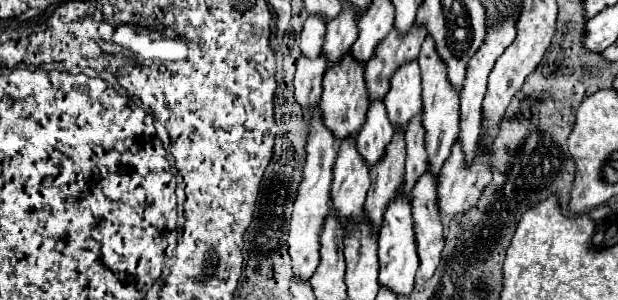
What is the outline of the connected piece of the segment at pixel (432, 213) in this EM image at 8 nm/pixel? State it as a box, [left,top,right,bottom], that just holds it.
[411,172,443,278]

